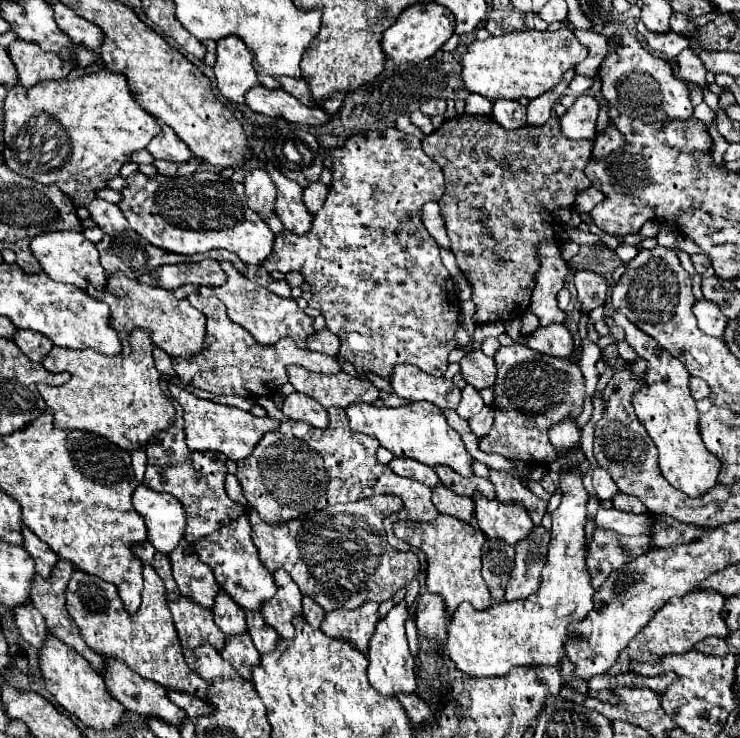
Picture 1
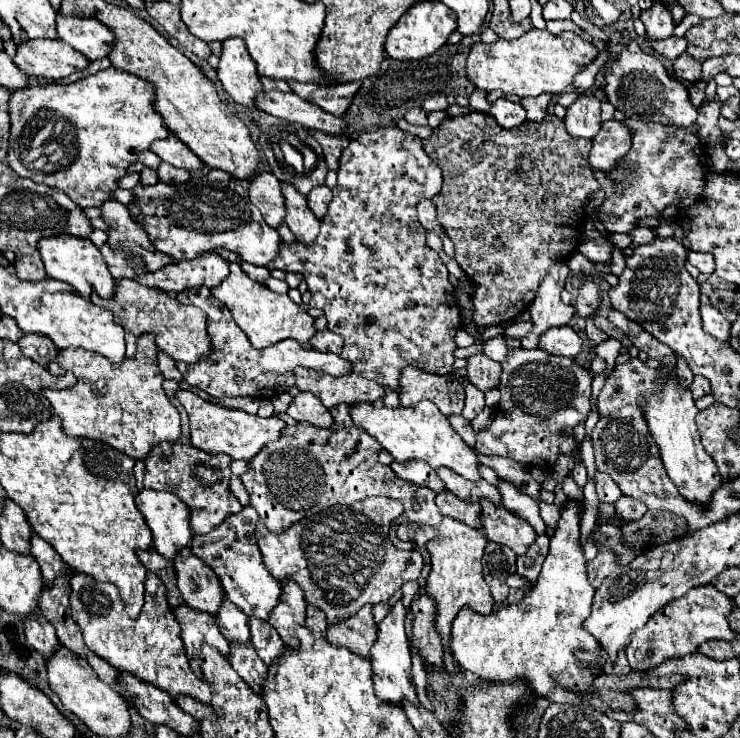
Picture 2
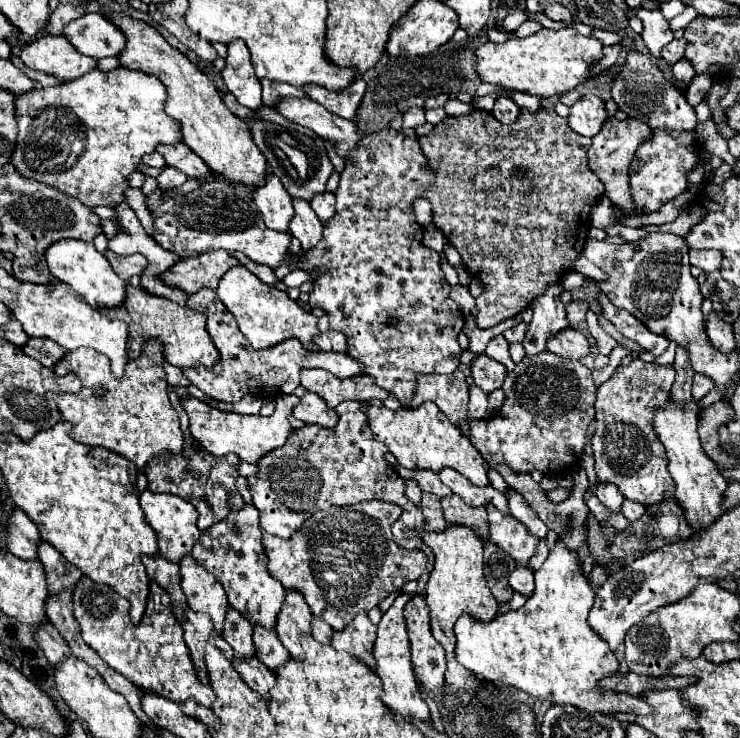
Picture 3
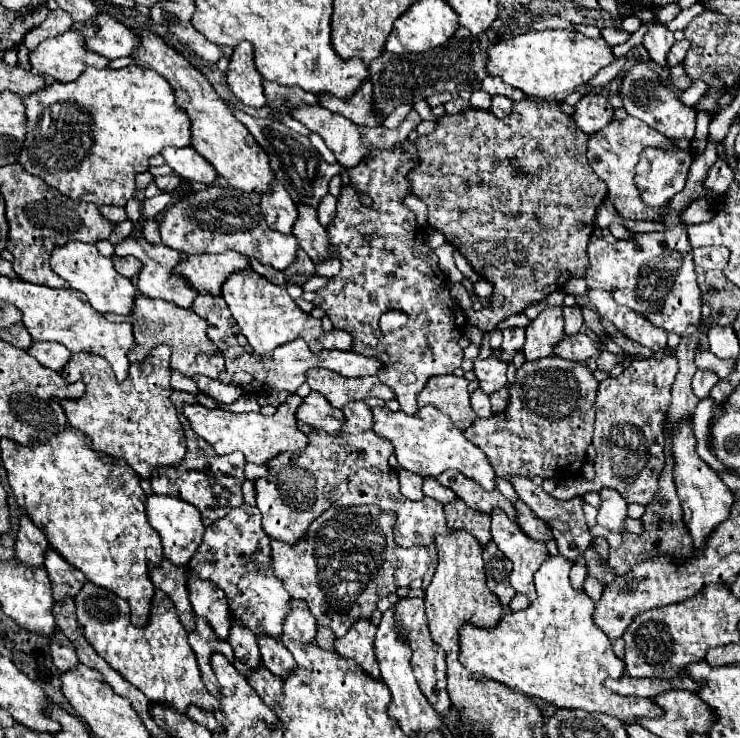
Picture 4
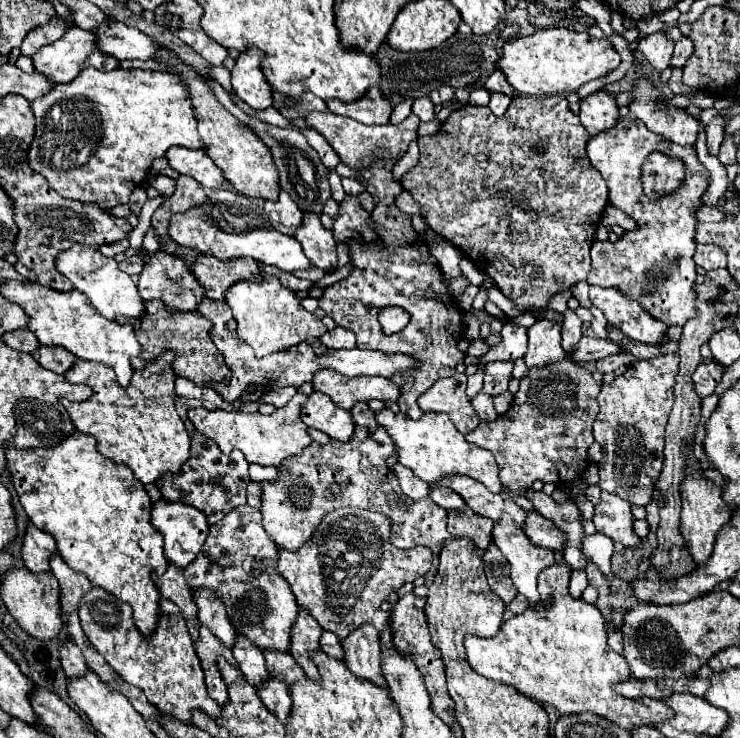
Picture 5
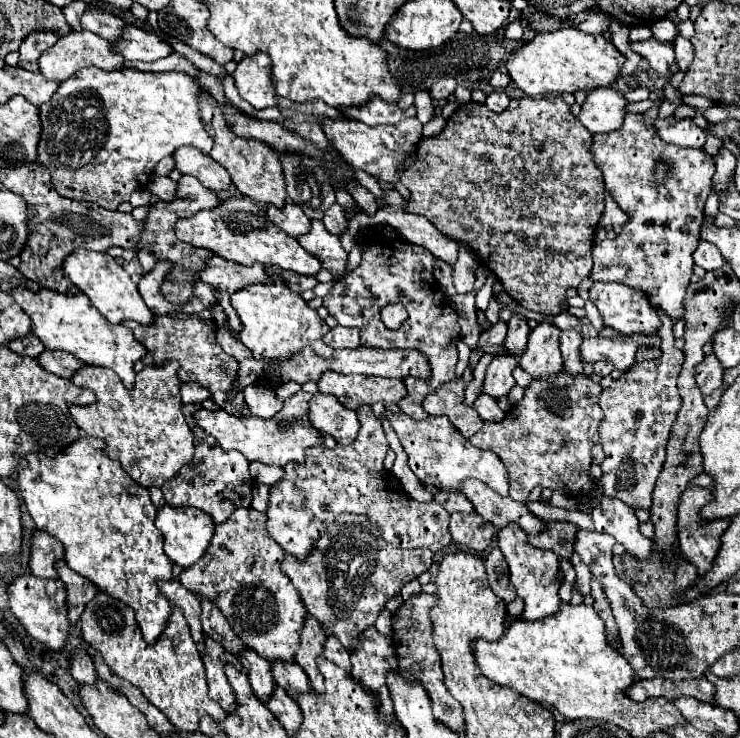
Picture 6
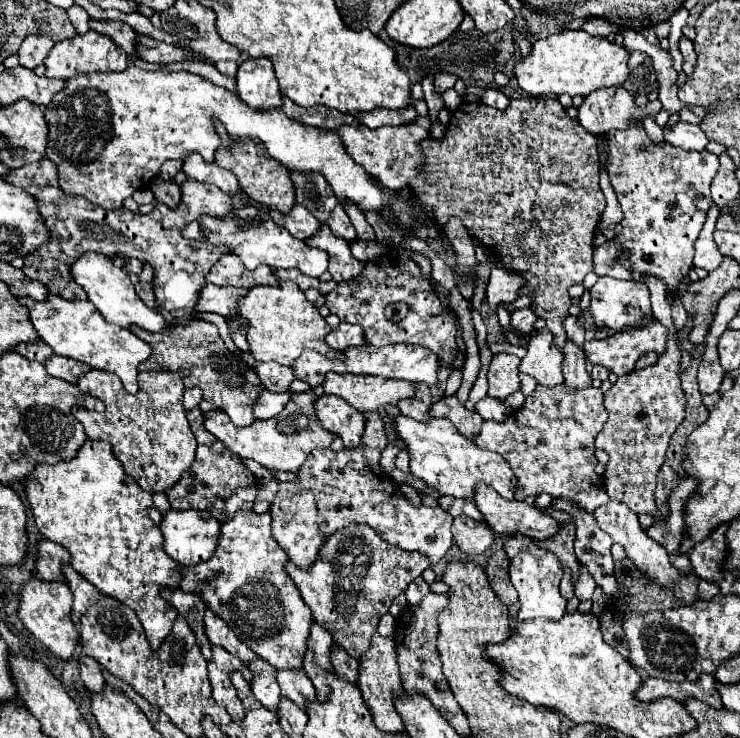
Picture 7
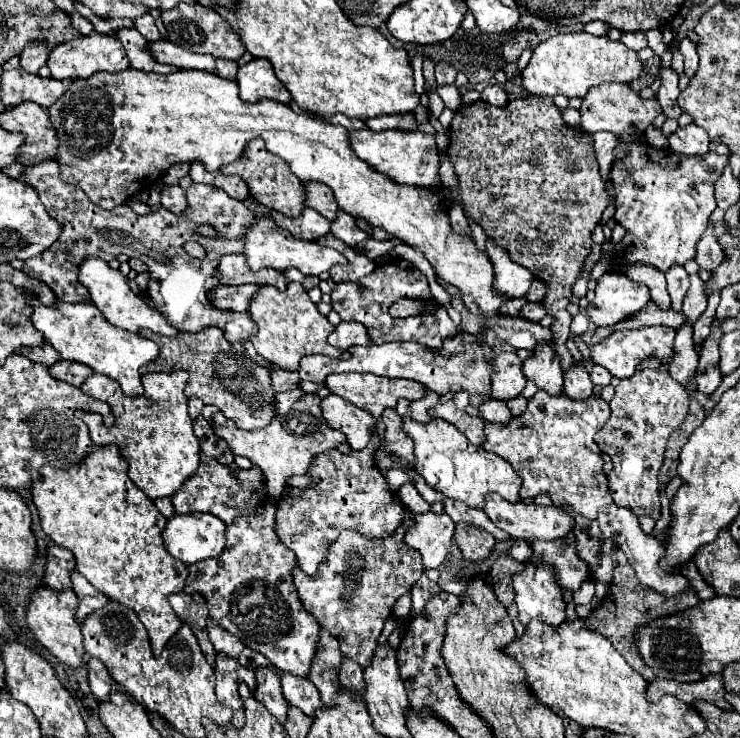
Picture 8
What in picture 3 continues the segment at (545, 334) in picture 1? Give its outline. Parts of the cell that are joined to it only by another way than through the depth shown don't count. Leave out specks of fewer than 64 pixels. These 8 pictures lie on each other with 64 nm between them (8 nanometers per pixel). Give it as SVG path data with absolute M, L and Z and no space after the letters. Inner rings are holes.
M566 328L560 334L552 336L548 342L548 350L570 360L580 360L590 354L590 340L574 328Z

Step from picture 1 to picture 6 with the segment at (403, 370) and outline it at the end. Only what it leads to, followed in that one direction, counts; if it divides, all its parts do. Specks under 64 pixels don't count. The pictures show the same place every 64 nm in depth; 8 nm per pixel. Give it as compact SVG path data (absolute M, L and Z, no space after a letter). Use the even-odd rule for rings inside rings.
M446 382L424 400L424 410L430 416L448 416L464 438L472 438L482 428L482 418L472 406L464 404L464 382Z

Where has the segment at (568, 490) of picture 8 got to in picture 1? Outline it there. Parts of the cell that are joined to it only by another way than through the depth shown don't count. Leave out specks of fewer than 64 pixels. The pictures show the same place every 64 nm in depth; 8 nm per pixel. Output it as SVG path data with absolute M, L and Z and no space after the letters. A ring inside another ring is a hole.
M522 344L500 348L494 360L498 366L494 408L504 416L494 418L490 434L480 438L480 450L528 462L528 466L546 466L554 462L558 458L558 448L550 446L546 430L566 418L578 418L582 414L586 400L582 370L568 358L538 354Z

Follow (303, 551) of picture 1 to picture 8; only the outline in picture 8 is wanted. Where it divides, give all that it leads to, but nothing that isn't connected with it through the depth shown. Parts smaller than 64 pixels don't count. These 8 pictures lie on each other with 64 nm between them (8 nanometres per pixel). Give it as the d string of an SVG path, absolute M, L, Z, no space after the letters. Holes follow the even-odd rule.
M406 512L404 526L398 526L396 534L382 540L364 540L356 532L346 530L330 546L328 560L314 578L302 574L300 568L294 570L294 584L304 608L324 630L330 630L330 634L338 638L342 654L354 660L362 670L370 666L378 636L388 616L392 616L394 602L402 594L408 594L412 584L424 574L422 556L404 542L404 534L412 524L412 512Z

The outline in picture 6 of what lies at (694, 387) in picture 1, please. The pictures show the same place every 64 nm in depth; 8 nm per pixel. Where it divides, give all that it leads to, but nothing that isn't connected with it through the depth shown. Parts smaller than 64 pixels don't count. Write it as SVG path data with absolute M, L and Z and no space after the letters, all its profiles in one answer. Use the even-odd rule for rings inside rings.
M708 354L698 366L696 366L696 384L704 396L712 394L716 388L722 386L722 374L724 368L720 366L718 358L714 354Z

